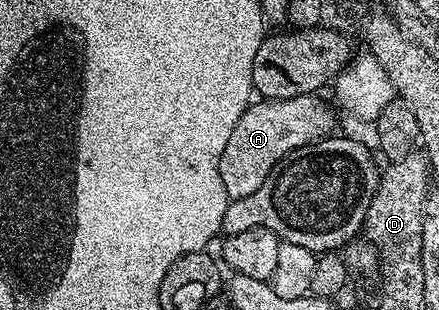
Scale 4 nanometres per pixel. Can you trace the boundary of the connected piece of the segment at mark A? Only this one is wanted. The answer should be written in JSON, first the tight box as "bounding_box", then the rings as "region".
{"bounding_box":[219,94,334,199],"region":[[[300,94],[283,100],[270,98],[254,101],[245,109],[219,160],[219,176],[223,176],[223,188],[227,188],[230,199],[251,196],[291,151],[334,133],[333,110],[319,99],[317,94]]]}

